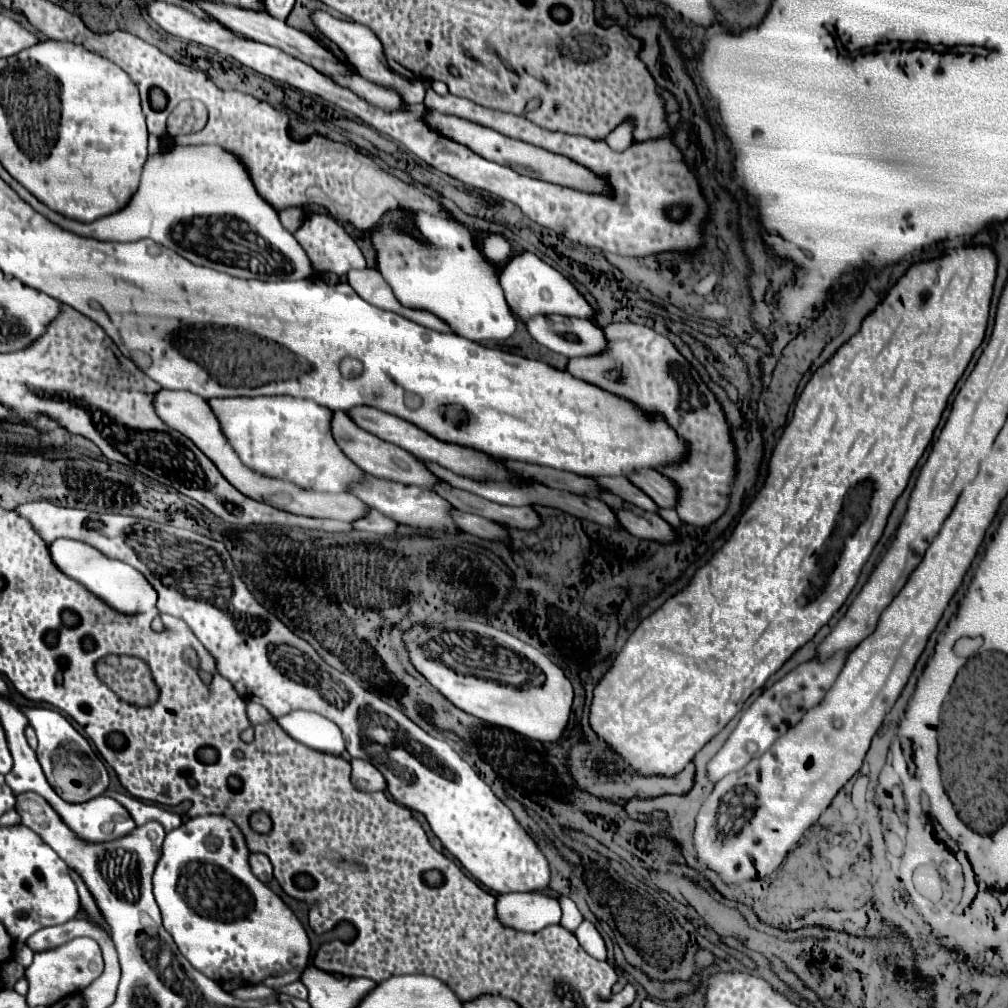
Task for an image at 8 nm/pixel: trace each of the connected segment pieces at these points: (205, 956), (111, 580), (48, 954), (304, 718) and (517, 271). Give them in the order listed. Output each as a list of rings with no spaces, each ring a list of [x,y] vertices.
[[[214,815],[188,819],[164,839],[162,857],[154,871],[154,897],[162,911],[166,931],[194,969],[220,985],[232,979],[242,979],[246,985],[280,989],[302,977],[308,967],[310,939],[286,903],[252,875],[248,853],[240,829],[230,819]]]
[[[56,539],[52,547],[52,561],[54,565],[68,575],[70,579],[82,583],[90,593],[94,593],[98,599],[102,599],[106,605],[120,613],[136,615],[136,613],[146,613],[152,607],[156,607],[156,589],[150,585],[150,581],[136,571],[134,567],[106,557],[102,551],[76,541],[76,539]]]
[[[78,937],[56,949],[34,953],[34,963],[26,969],[26,979],[30,983],[30,991],[26,995],[28,1005],[50,1007],[54,1001],[58,1001],[58,997],[66,993],[80,993],[102,973],[102,969],[104,961],[100,945],[90,937]]]
[[[292,711],[284,717],[278,719],[278,725],[296,741],[302,745],[322,751],[322,753],[332,753],[332,755],[342,755],[344,753],[344,737],[338,729],[336,723],[330,719],[322,717],[320,713],[314,711]]]
[[[522,253],[512,257],[506,263],[506,269],[502,273],[502,285],[504,285],[504,295],[512,313],[522,323],[526,323],[528,319],[540,313],[544,315],[560,313],[566,317],[582,317],[582,319],[594,319],[596,315],[596,311],[584,299],[584,295],[576,289],[576,285],[570,279],[566,279],[560,271],[556,271],[554,267],[544,263],[540,257],[536,257],[534,253]]]

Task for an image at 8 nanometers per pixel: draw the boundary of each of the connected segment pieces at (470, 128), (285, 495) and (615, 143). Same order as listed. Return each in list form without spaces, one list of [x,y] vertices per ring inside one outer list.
[[[434,113],[434,127],[444,137],[454,137],[454,141],[462,141],[464,145],[470,145],[470,149],[474,149],[478,155],[482,155],[482,157],[486,157],[494,163],[506,165],[520,175],[526,175],[526,177],[532,177],[532,179],[538,179],[538,181],[548,181],[548,183],[554,183],[554,185],[562,185],[562,187],[568,187],[568,189],[576,189],[576,191],[582,191],[582,193],[592,193],[592,195],[612,197],[612,193],[614,193],[606,175],[600,177],[594,171],[590,171],[588,167],[582,167],[580,163],[576,163],[576,161],[572,161],[564,155],[556,155],[556,153],[544,151],[540,147],[534,147],[530,143],[522,143],[518,139],[504,137],[504,135],[492,131],[492,129],[486,129],[482,125],[474,125],[466,119],[458,119],[454,115]]]
[[[160,389],[158,393],[152,395],[152,405],[156,415],[172,429],[180,431],[182,435],[186,435],[188,439],[194,441],[194,445],[220,469],[220,473],[238,489],[242,491],[246,497],[268,503],[276,509],[282,511],[290,511],[294,515],[306,515],[306,517],[326,517],[326,519],[338,519],[338,521],[346,521],[346,523],[354,523],[362,517],[366,517],[370,513],[370,507],[366,503],[362,503],[358,497],[352,497],[348,493],[316,493],[316,491],[306,491],[300,489],[294,483],[288,481],[280,481],[280,479],[268,479],[264,475],[254,473],[252,469],[248,469],[246,465],[242,465],[242,461],[238,459],[238,455],[232,451],[232,447],[228,445],[218,419],[214,417],[210,405],[206,399],[202,399],[200,395],[194,395],[190,391],[168,391],[168,389]]]
[[[630,119],[622,121],[622,123],[606,137],[606,143],[608,143],[614,151],[628,149],[628,147],[634,143],[634,121],[630,121]]]

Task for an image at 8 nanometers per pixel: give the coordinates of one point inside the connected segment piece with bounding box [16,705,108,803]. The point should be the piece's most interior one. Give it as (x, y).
(75, 772)

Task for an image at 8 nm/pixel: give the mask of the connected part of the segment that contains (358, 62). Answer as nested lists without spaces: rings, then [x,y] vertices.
[[[312,11],[312,23],[316,25],[316,29],[326,35],[330,41],[334,41],[346,55],[346,59],[350,61],[350,65],[356,69],[358,75],[362,75],[364,79],[372,81],[374,85],[380,85],[380,87],[388,87],[388,89],[394,89],[404,103],[422,103],[424,101],[424,85],[420,81],[420,85],[414,85],[412,81],[408,81],[406,77],[394,73],[388,65],[386,65],[386,59],[384,59],[384,51],[382,51],[382,43],[380,39],[366,27],[366,25],[360,25],[360,23],[354,23],[354,21],[348,21],[348,19],[336,19],[332,17],[330,13],[326,11]]]

